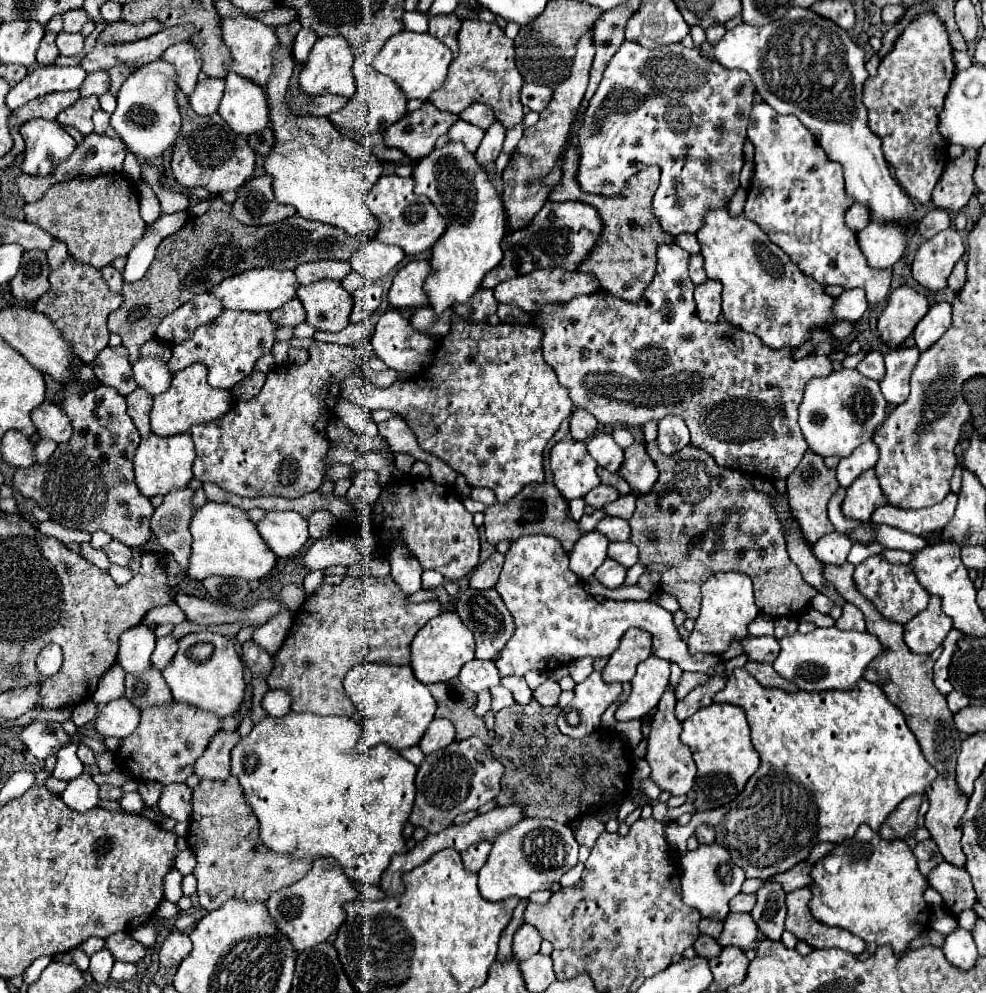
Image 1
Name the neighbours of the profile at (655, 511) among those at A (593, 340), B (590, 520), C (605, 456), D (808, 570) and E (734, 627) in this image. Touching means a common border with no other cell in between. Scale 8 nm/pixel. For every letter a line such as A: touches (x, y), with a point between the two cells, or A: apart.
A: touches (716, 461)
B: apart
C: apart
D: touches (797, 567)
E: touches (727, 571)

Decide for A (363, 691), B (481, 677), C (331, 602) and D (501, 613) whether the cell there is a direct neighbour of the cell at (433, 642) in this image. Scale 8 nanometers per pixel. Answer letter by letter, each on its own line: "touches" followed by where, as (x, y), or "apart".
A: touches (415, 677)
B: touches (463, 665)
C: touches (416, 634)
D: touches (469, 630)

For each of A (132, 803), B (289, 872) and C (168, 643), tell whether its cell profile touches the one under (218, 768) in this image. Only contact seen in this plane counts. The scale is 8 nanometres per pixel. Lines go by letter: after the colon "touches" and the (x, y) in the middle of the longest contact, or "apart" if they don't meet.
A: apart
B: touches (217, 779)
C: apart

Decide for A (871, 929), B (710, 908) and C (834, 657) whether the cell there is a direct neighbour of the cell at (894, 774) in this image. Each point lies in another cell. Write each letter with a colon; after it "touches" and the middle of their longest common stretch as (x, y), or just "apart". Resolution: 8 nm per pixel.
A: touches (843, 839)
B: touches (731, 857)
C: touches (831, 689)

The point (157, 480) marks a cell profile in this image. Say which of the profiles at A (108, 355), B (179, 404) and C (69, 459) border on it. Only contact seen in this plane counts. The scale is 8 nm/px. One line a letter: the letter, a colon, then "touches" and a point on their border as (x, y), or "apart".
A: apart
B: touches (169, 435)
C: touches (134, 473)

